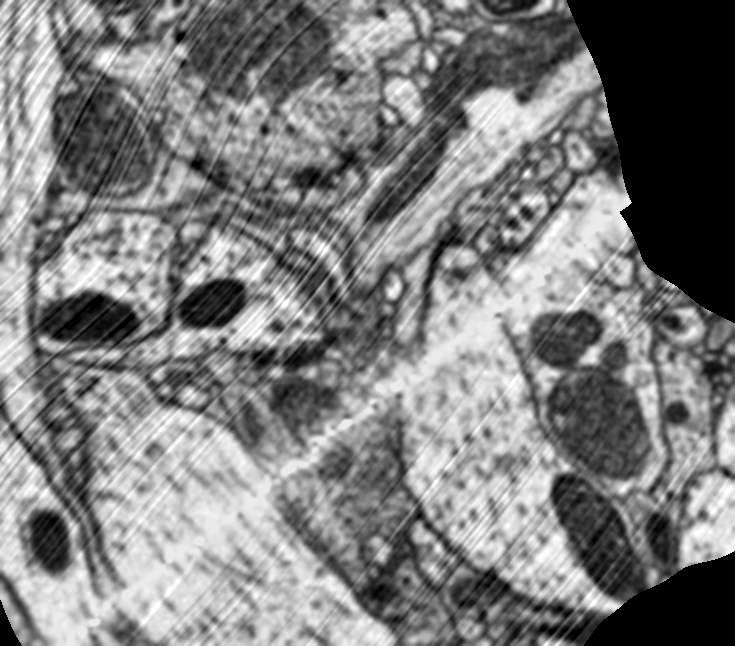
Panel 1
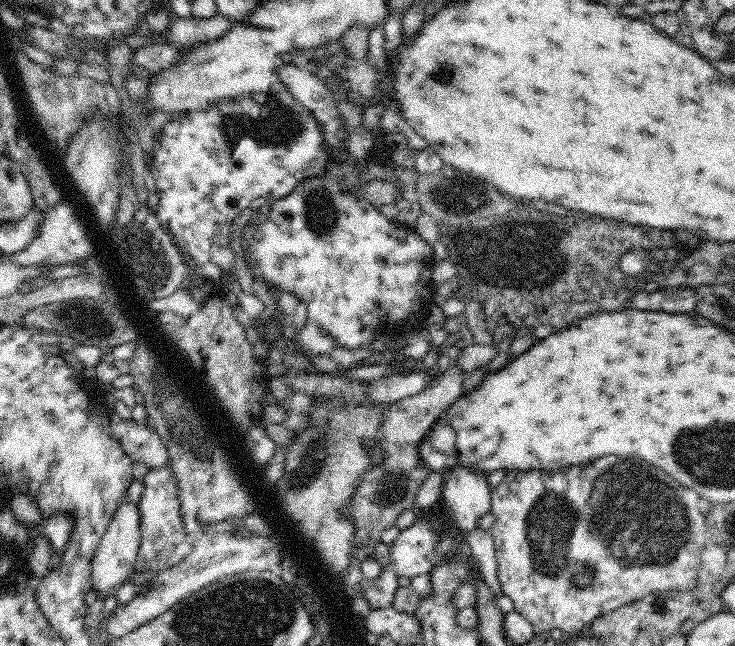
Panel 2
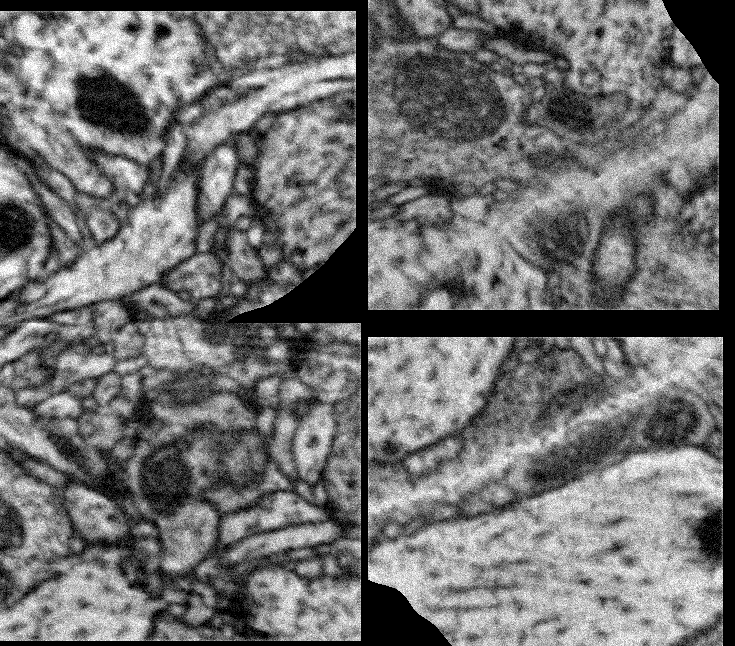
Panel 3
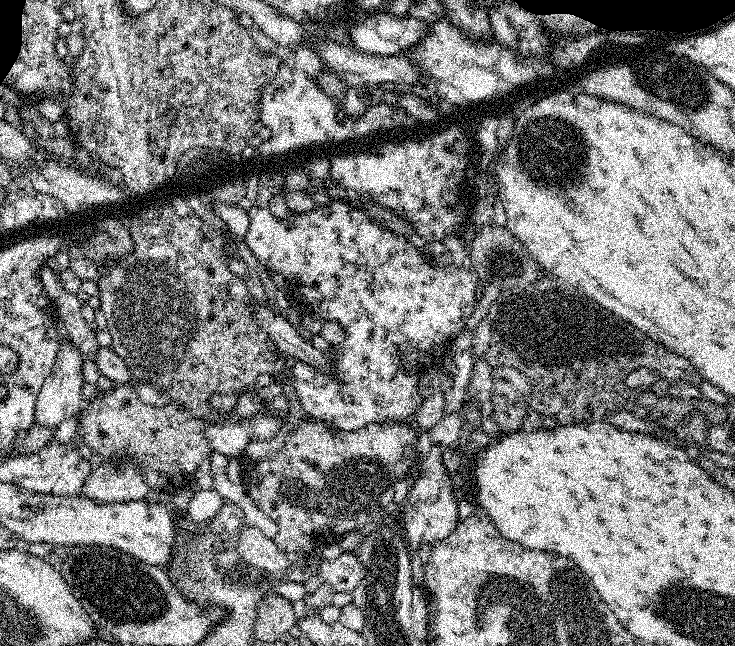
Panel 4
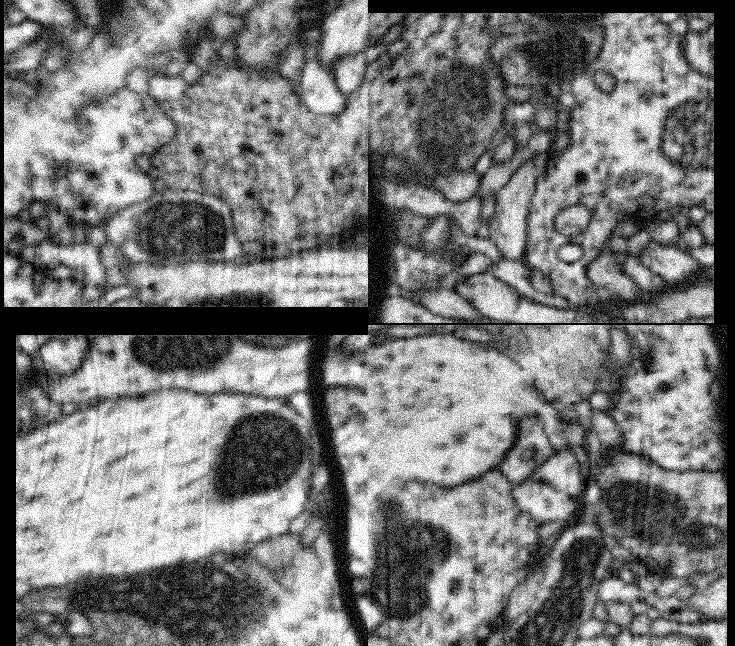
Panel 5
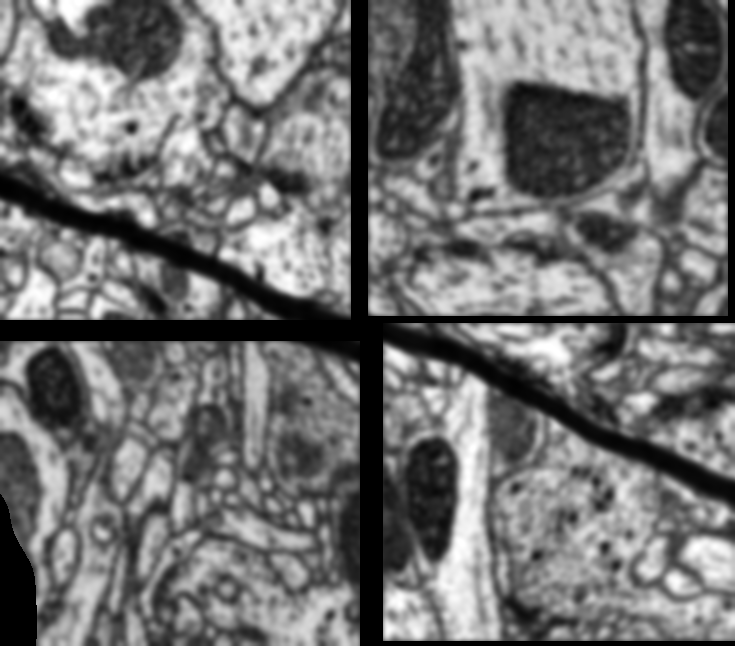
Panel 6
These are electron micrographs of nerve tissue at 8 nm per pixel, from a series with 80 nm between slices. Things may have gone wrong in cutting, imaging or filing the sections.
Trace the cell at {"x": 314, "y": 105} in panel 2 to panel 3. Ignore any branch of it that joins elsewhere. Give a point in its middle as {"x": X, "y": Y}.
{"x": 132, "y": 175}

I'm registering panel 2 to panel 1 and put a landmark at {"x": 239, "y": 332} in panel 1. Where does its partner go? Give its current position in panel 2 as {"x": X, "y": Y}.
{"x": 364, "y": 222}

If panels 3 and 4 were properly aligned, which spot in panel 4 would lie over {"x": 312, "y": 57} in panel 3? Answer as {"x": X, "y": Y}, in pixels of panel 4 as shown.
{"x": 227, "y": 12}

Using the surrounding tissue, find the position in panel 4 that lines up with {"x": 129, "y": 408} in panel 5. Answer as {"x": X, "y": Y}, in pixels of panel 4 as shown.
{"x": 706, "y": 163}

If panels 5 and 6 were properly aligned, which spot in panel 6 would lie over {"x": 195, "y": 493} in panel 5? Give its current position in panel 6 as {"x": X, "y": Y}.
{"x": 536, "y": 88}

